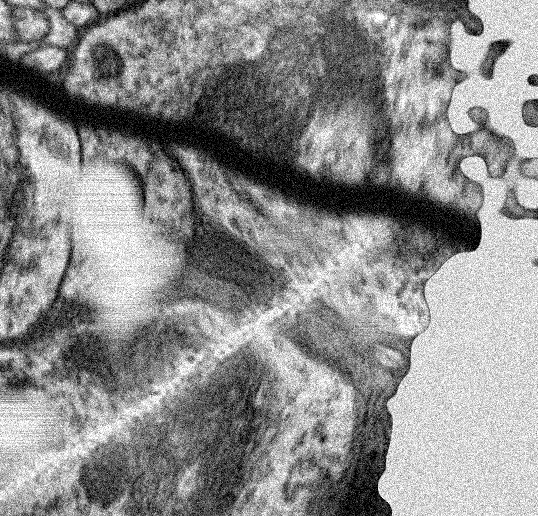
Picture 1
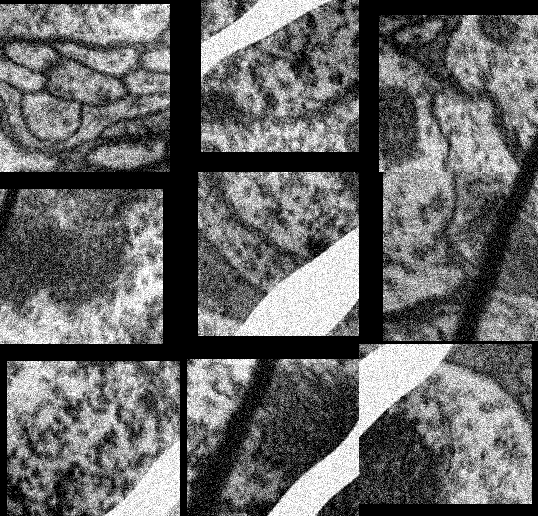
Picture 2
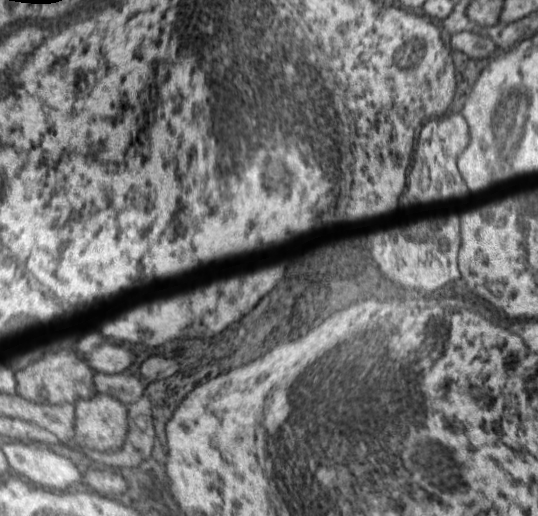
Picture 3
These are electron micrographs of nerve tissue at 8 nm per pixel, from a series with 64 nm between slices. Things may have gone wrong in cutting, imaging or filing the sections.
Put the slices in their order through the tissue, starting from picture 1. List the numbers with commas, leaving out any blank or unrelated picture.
1, 3, 2

